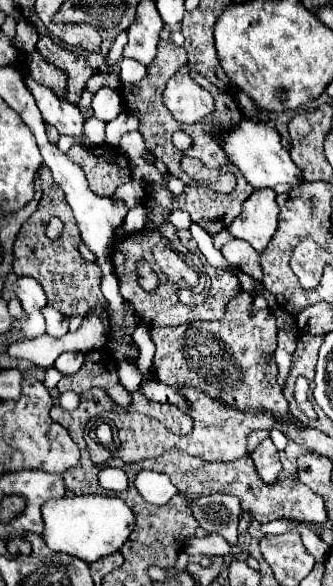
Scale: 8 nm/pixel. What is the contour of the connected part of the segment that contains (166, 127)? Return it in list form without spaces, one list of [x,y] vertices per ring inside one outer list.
[[[159,41],[159,53],[157,57],[151,61],[149,69],[147,69],[147,75],[139,81],[139,83],[121,83],[121,99],[125,103],[125,111],[133,117],[139,119],[139,133],[143,135],[145,139],[145,145],[147,145],[147,151],[165,163],[167,171],[173,173],[175,177],[181,179],[181,173],[179,173],[179,159],[181,159],[181,151],[175,151],[175,145],[171,141],[173,133],[177,129],[189,129],[191,133],[195,133],[193,127],[187,127],[187,125],[181,125],[181,123],[175,123],[175,119],[171,117],[171,113],[167,111],[167,107],[163,105],[163,89],[165,89],[165,83],[169,81],[169,77],[179,71],[183,65],[187,63],[187,53],[183,47],[177,47],[173,45],[171,41]]]

